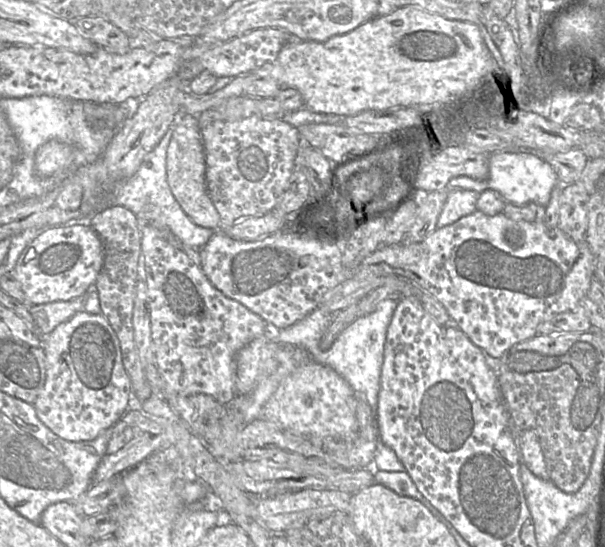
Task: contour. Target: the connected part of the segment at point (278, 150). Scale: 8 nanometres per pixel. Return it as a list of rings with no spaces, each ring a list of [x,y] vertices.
[[[252,116],[236,121],[216,120],[201,129],[201,136],[204,147],[204,155],[205,155],[206,189],[209,197],[211,198],[215,208],[217,209],[220,215],[219,228],[226,229],[242,219],[261,216],[272,211],[279,203],[281,197],[288,188],[288,182],[294,170],[297,152],[303,143],[298,128],[282,120],[265,120],[256,116]]]

